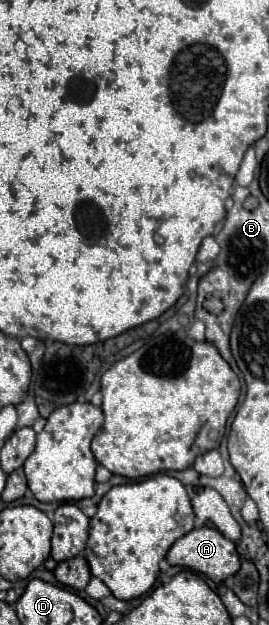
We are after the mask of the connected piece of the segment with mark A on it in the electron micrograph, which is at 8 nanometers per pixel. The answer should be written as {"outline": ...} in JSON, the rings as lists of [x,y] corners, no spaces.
{"outline":[[[200,527],[192,529],[188,535],[180,537],[168,551],[166,555],[170,565],[180,565],[180,567],[190,567],[198,573],[204,573],[210,577],[214,583],[222,583],[226,577],[234,575],[240,569],[240,555],[236,551],[236,543],[226,539],[218,529],[212,527]]]}

